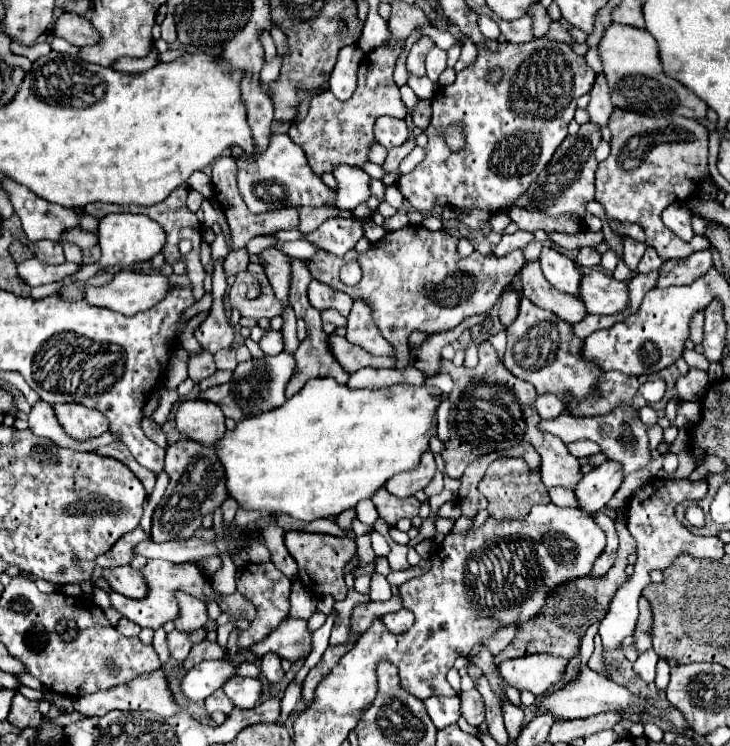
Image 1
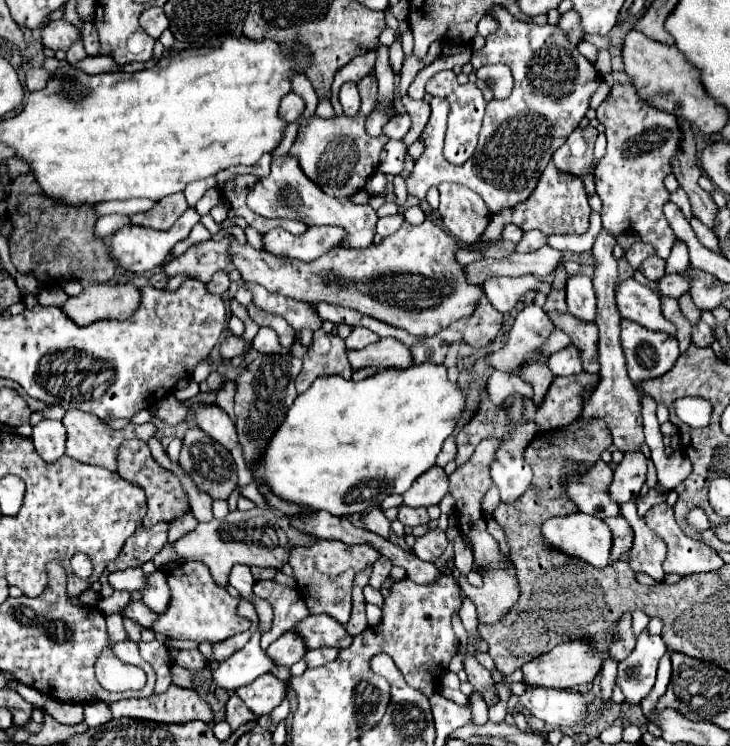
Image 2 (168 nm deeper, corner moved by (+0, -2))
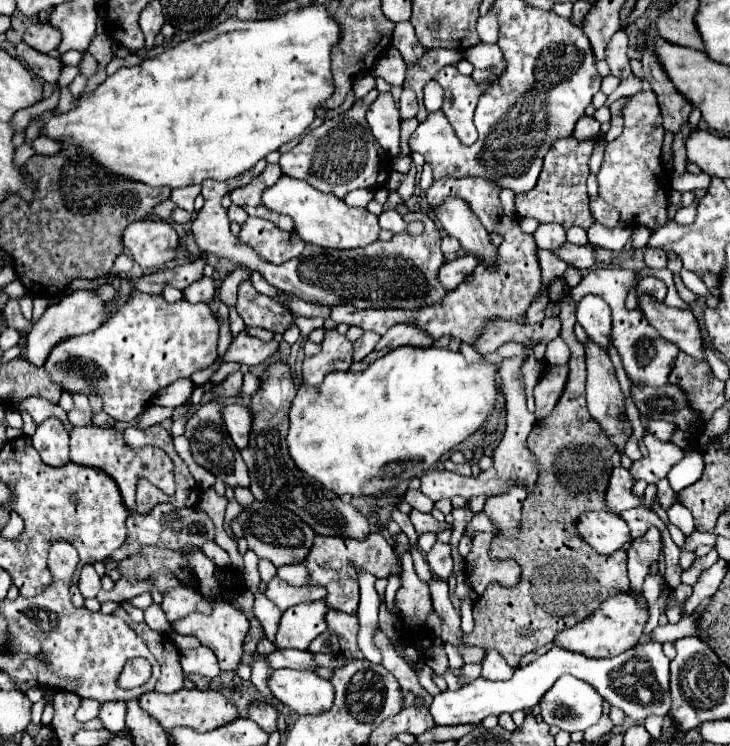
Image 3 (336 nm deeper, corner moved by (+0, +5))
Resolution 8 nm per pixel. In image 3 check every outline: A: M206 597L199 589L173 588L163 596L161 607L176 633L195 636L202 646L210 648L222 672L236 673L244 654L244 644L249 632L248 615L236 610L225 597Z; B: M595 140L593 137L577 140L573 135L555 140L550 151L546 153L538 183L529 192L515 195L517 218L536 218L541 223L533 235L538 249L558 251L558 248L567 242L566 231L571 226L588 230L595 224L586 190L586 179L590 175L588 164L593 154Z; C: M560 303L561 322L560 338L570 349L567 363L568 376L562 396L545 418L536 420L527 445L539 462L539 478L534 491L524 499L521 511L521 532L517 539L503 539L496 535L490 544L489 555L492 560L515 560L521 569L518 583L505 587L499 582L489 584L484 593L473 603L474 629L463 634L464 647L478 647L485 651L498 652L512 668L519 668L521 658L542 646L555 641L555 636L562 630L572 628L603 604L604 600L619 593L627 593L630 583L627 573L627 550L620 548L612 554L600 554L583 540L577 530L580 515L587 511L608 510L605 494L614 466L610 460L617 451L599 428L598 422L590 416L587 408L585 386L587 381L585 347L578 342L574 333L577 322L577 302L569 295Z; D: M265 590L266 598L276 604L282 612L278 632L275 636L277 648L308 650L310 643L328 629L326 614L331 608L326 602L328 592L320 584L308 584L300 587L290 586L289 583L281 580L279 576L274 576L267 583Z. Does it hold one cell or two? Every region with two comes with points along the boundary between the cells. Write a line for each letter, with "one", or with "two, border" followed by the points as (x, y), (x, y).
A: two, border (206, 599), (209, 599), (212, 603), (212, 610), (208, 614), (193, 612), (171, 623)
B: two, border (541, 223), (558, 221), (567, 228)
C: one
D: two, border (325, 599), (302, 601), (288, 607), (283, 613)

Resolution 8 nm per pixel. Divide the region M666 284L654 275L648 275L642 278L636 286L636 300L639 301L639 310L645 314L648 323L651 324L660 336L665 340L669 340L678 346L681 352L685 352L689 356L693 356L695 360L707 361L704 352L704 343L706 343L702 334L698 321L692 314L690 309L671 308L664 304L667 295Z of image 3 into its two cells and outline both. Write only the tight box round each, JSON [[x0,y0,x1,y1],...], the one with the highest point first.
[[636,275,667,303],[638,295,707,361]]

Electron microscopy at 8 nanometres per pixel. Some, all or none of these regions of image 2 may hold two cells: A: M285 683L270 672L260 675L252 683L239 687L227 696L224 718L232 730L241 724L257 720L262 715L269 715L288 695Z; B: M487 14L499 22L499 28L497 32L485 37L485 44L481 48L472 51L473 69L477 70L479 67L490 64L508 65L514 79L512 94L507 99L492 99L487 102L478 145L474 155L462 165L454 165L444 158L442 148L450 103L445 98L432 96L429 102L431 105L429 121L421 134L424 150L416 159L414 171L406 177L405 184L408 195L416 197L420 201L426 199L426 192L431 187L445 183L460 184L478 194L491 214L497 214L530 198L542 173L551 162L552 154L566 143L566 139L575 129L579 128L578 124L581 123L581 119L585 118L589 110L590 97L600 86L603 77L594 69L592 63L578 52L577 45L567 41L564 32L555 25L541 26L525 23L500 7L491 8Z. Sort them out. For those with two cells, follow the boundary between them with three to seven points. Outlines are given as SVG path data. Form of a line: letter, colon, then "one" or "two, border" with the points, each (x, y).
A: two, border (235, 692), (245, 706), (257, 717)
B: one

